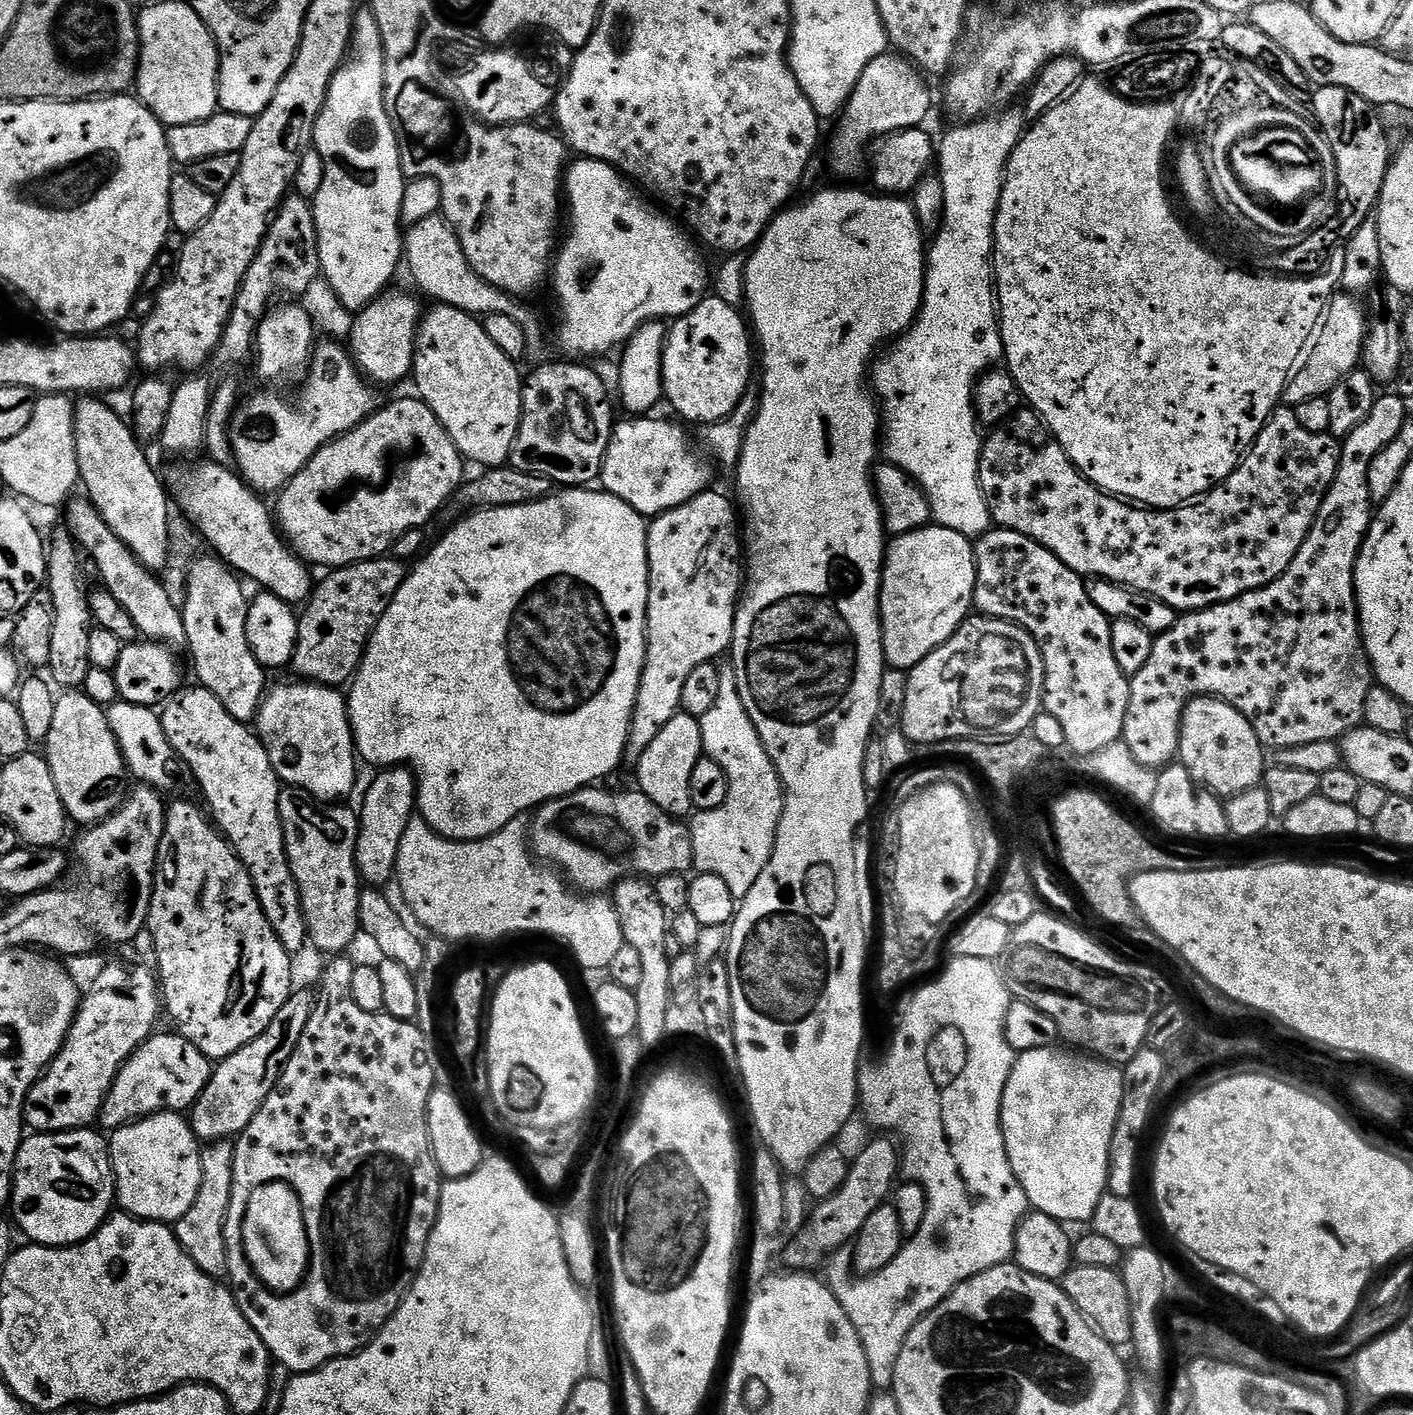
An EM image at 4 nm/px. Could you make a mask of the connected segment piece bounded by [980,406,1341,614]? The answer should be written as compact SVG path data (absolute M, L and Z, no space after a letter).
M1277 406L1272 411L1272 417L1269 418L1268 423L1264 425L1264 429L1256 435L1256 440L1253 442L1252 447L1248 449L1244 459L1240 461L1235 471L1221 481L1219 485L1203 495L1197 496L1195 500L1181 504L1178 508L1146 508L1137 506L1135 503L1119 496L1114 496L1110 492L1103 492L1102 495L1096 498L1096 492L1086 492L1086 490L1090 490L1091 485L1092 490L1098 490L1100 489L1099 486L1091 484L1089 480L1082 482L1084 475L1081 472L1077 476L1074 476L1074 474L1066 474L1064 476L1066 462L1071 462L1071 459L1067 454L1060 454L1062 446L1057 442L1048 425L1043 420L1032 420L1031 410L1017 410L1013 412L1007 420L1000 421L989 432L992 433L989 436L987 433L983 437L980 446L980 485L982 486L982 494L986 498L986 506L992 515L993 525L1009 528L1018 534L1029 536L1034 542L1046 546L1046 550L1053 552L1062 563L1070 566L1070 570L1074 570L1082 577L1113 580L1116 584L1123 584L1125 588L1133 588L1139 592L1145 592L1162 602L1166 602L1166 606L1176 609L1177 613L1180 614L1199 612L1201 608L1213 608L1216 604L1225 604L1227 600L1233 600L1242 594L1265 588L1266 585L1274 582L1283 574L1290 566L1290 562L1294 562L1294 554L1298 554L1298 550L1308 536L1310 526L1322 506L1328 487L1334 482L1336 471L1338 470L1338 462L1340 461L1341 445L1341 441L1328 432L1305 430L1302 422L1298 422L1295 407Z

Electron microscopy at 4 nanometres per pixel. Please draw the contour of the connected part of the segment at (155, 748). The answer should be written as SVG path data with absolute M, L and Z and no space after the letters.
M125 700L111 705L107 713L108 725L124 756L124 765L128 767L131 779L157 790L165 790L164 788L170 787L174 753L166 738L166 730L160 721L161 713L156 708L138 706Z

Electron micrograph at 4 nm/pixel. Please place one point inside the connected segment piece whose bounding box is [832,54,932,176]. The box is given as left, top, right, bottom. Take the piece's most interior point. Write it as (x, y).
(890, 95)

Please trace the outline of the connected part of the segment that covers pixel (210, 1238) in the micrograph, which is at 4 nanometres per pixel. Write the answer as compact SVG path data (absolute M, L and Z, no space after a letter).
M218 1140L203 1145L202 1158L202 1186L198 1190L198 1198L194 1198L194 1206L186 1210L182 1219L177 1220L174 1231L182 1250L194 1258L194 1266L208 1276L223 1277L228 1271L228 1251L224 1227L226 1214L230 1210L230 1194L234 1182L234 1154L236 1153L232 1140Z

